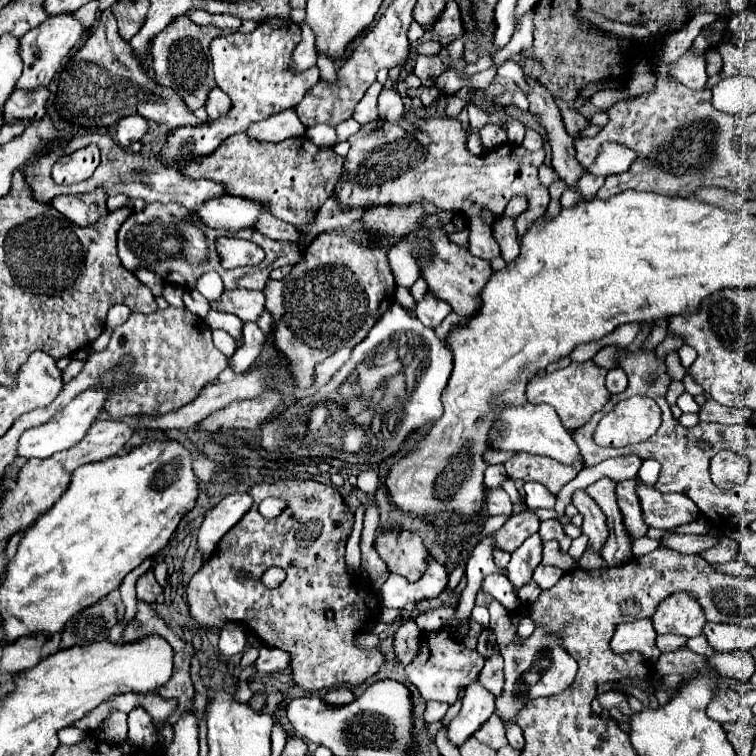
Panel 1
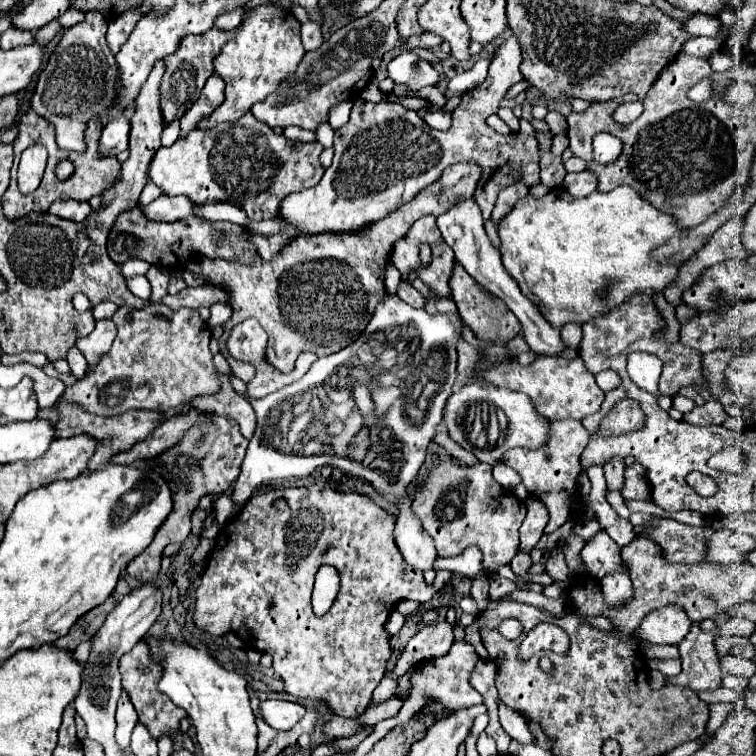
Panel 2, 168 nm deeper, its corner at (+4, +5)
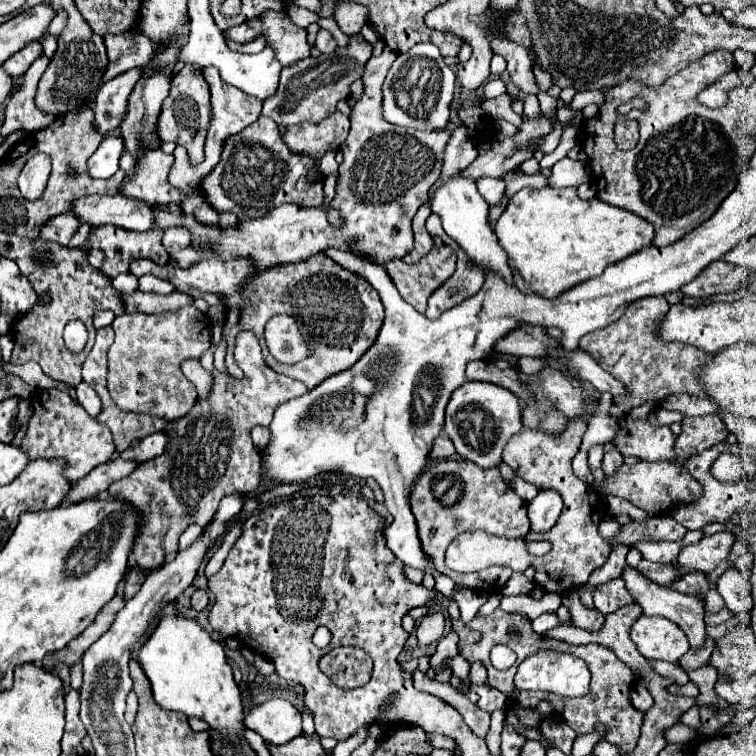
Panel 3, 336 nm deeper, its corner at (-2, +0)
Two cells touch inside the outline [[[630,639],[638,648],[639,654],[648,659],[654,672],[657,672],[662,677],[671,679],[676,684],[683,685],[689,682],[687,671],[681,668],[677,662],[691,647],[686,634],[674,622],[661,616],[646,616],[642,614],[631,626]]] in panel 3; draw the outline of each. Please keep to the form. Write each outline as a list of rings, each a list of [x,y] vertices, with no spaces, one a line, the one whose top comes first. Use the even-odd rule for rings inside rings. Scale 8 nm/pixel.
[[[642,614],[631,626],[630,639],[639,654],[654,661],[677,663],[691,648],[682,629],[661,616]]]
[[[648,659],[648,662],[651,664],[651,667],[653,667],[654,672],[657,672],[657,674],[660,674],[662,677],[671,679],[673,683],[683,685],[689,682],[687,671],[677,663],[654,661],[654,659]]]

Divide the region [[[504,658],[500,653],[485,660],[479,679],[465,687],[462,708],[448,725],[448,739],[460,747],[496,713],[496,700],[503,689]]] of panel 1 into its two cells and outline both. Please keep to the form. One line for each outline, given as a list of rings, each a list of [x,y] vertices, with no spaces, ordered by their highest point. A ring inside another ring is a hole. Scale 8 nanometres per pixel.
[[[500,653],[485,660],[484,667],[480,671],[479,679],[484,687],[491,690],[492,694],[500,697],[503,689],[505,676],[503,674],[504,658]]]
[[[480,679],[465,687],[460,713],[448,725],[450,742],[460,747],[462,743],[472,737],[483,722],[495,715],[496,700],[496,695],[484,687]]]

